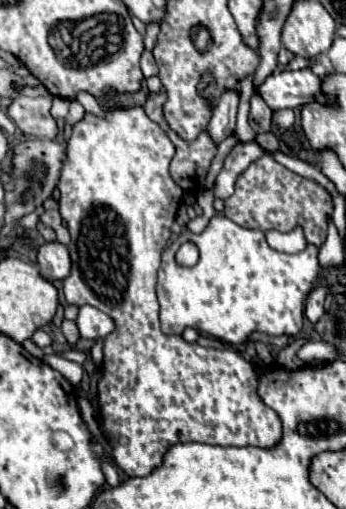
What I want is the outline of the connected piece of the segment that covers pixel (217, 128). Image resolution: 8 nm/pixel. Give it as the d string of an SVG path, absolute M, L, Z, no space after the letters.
M228 90L220 96L216 110L206 126L206 132L212 136L214 144L220 144L224 136L230 136L236 128L236 110L238 110L238 92Z

